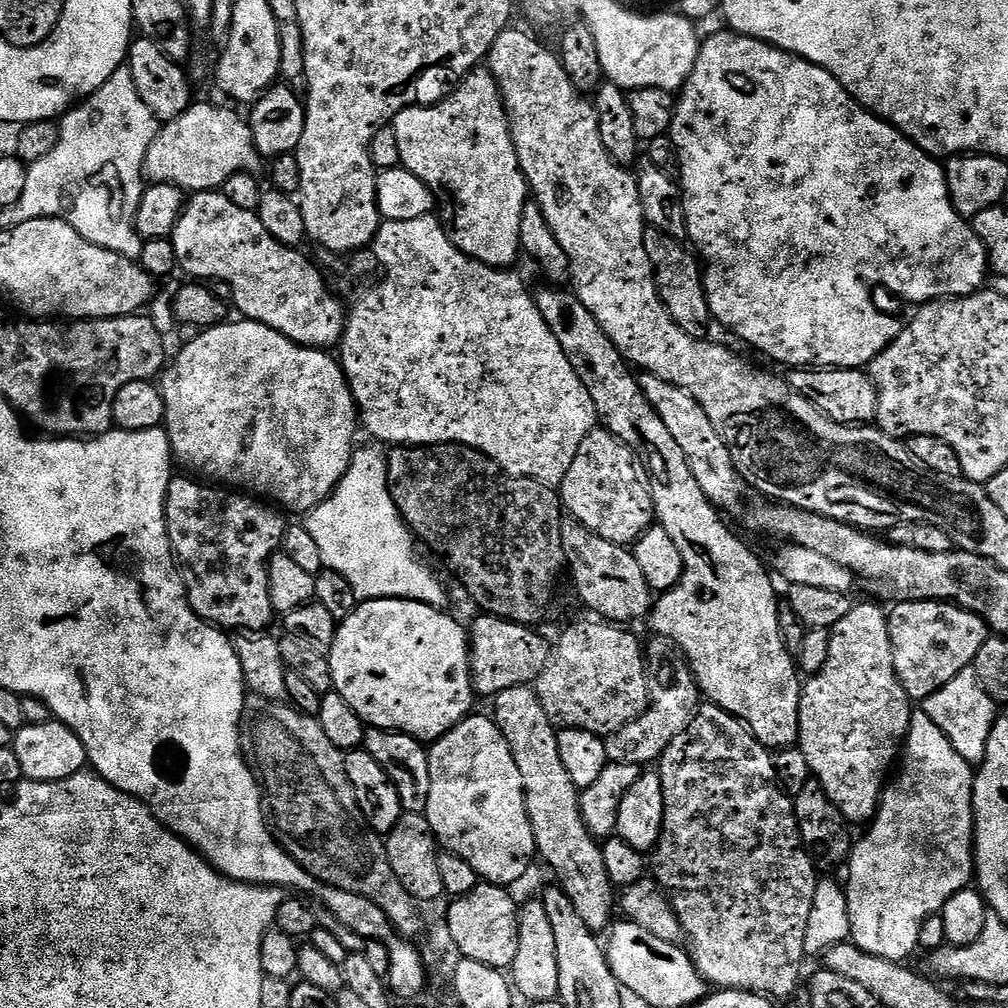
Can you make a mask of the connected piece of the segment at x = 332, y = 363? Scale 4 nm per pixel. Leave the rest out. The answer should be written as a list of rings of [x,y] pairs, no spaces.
[[[243,318],[237,321],[237,324],[225,322],[213,328],[203,329],[200,337],[195,338],[194,342],[183,345],[179,349],[181,352],[173,360],[171,357],[170,363],[159,377],[158,387],[160,393],[164,395],[163,427],[168,433],[168,441],[172,443],[173,457],[179,463],[181,460],[189,468],[187,469],[189,473],[197,472],[197,474],[192,474],[205,481],[215,482],[217,485],[227,486],[232,490],[243,490],[245,493],[255,494],[260,498],[267,498],[281,509],[289,508],[292,512],[307,514],[328,499],[352,464],[352,453],[357,443],[355,442],[356,426],[358,430],[356,400],[352,396],[348,379],[344,376],[344,369],[340,367],[340,361],[335,355],[327,356],[329,354],[327,351],[318,348],[305,348],[304,345],[294,343],[290,338],[278,334],[265,324]]]

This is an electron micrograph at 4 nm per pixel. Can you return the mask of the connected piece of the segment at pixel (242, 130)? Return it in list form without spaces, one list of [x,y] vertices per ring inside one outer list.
[[[196,102],[157,131],[144,159],[143,173],[153,184],[173,184],[195,194],[223,189],[231,176],[255,173],[259,164],[262,157],[256,153],[252,127],[243,115],[216,104]]]

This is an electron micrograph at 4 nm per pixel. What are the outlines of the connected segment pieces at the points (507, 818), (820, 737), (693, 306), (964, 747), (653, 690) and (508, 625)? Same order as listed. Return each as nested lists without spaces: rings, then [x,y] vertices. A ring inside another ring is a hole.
[[[469,715],[460,721],[457,728],[452,728],[440,740],[428,748],[430,762],[430,798],[426,802],[423,815],[428,817],[433,834],[439,847],[446,852],[466,858],[470,866],[479,874],[481,881],[501,886],[513,886],[528,872],[532,856],[537,855],[534,830],[530,826],[528,807],[522,786],[522,774],[514,754],[500,733],[500,727],[491,715]]]
[[[857,607],[854,612],[855,620],[856,644],[840,638],[833,639],[830,658],[826,658],[826,666],[822,666],[822,670],[800,689],[798,746],[802,754],[806,754],[806,762],[810,766],[812,775],[820,781],[830,802],[838,806],[838,810],[849,825],[864,826],[875,817],[876,811],[880,808],[880,798],[884,795],[890,773],[901,755],[904,740],[908,736],[914,702],[906,694],[894,670],[894,654],[890,646],[887,619],[883,615],[875,616],[868,608]]]
[[[651,226],[645,227],[644,245],[646,246],[646,254],[652,263],[652,271],[656,274],[656,289],[670,314],[670,318],[674,318],[676,325],[682,330],[686,330],[686,334],[701,338],[707,337],[712,311],[708,309],[702,268],[697,257],[687,247],[684,249],[685,245],[681,241],[675,240],[662,230]]]
[[[969,670],[958,674],[958,678],[950,678],[942,690],[930,694],[930,698],[922,701],[922,711],[950,738],[950,746],[966,758],[966,762],[973,766],[979,766],[984,761],[988,739],[992,733],[992,727],[996,725],[998,705],[982,690],[975,671]]]
[[[687,663],[664,664],[660,669],[655,669],[650,680],[650,699],[648,708],[634,722],[630,722],[622,730],[604,740],[606,754],[609,761],[614,764],[638,764],[648,766],[651,762],[659,761],[661,754],[670,746],[672,739],[696,717],[702,704],[702,693],[696,678],[692,675]]]
[[[487,614],[477,615],[477,620],[470,624],[470,666],[472,667],[472,687],[475,695],[494,698],[502,690],[522,688],[531,685],[540,677],[540,672],[548,665],[554,655],[553,645],[548,644],[544,636],[539,636],[535,627],[526,624],[515,624],[512,620],[503,620]]]

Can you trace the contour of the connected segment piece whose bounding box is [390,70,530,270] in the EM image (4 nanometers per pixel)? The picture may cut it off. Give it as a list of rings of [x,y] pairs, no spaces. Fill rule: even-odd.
[[[473,70],[457,84],[460,85],[445,100],[429,108],[413,106],[402,109],[396,119],[391,121],[390,127],[394,134],[398,134],[401,165],[410,174],[422,178],[422,182],[426,182],[432,191],[432,199],[438,205],[440,222],[452,245],[472,260],[491,268],[508,270],[513,267],[516,256],[521,255],[518,229],[522,226],[524,205],[530,200],[528,180],[520,169],[508,111],[504,109],[500,87],[496,85],[491,72]]]

